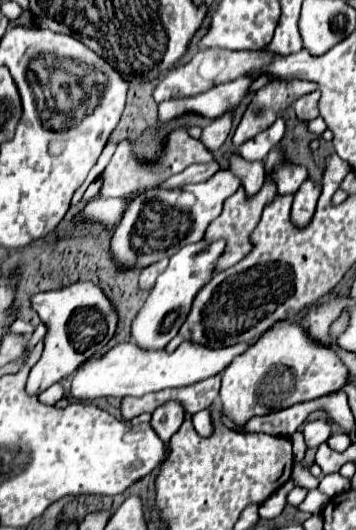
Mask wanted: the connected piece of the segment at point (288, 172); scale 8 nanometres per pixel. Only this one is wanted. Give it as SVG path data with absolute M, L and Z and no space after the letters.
M295 163L283 165L275 175L273 183L277 185L277 195L293 195L301 187L301 183L307 179L307 169Z

